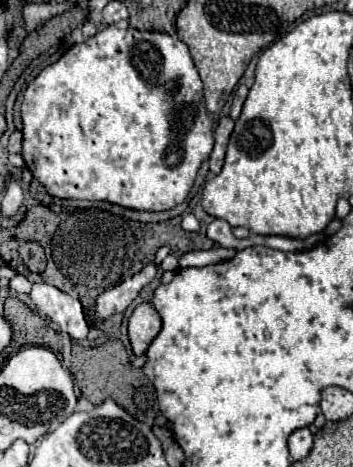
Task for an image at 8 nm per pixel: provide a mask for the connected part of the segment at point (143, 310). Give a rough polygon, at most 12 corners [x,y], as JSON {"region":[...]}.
{"region":[[138,304],[128,320],[136,356],[144,356],[162,330],[152,304]]}

